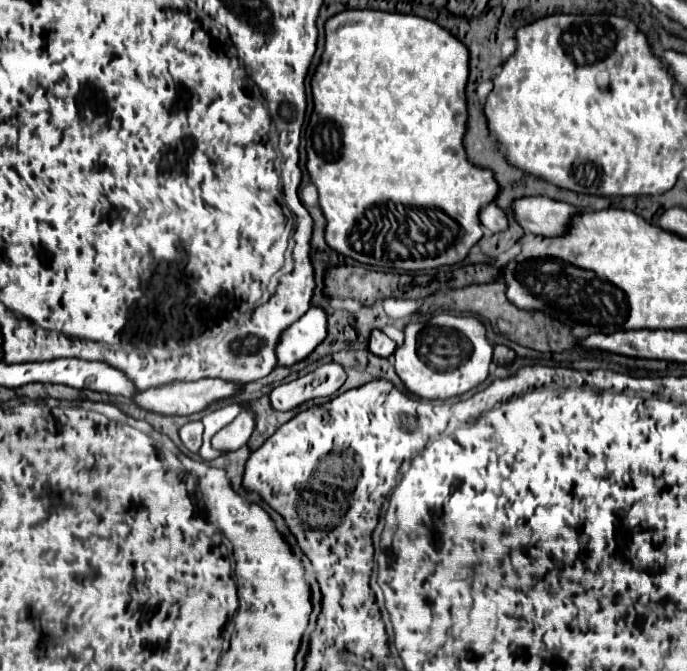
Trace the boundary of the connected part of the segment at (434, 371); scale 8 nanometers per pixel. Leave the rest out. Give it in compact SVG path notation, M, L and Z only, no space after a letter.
M437 314L425 322L407 324L405 342L393 354L397 376L403 380L409 392L429 398L445 400L465 394L489 376L493 346L485 336L485 326L475 316Z

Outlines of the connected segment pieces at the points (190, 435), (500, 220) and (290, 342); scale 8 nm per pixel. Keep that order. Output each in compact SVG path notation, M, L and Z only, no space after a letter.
M197 420L197 422L187 422L181 430L179 430L179 436L181 436L181 442L185 444L187 450L191 452L199 452L201 448L201 436L203 436L203 424Z
M493 202L487 204L487 206L483 206L483 210L481 210L481 214L479 214L479 222L481 222L481 226L485 226L491 234L503 232L503 230L507 228L507 218L505 218L503 210L497 208Z
M311 306L305 316L283 330L277 344L277 366L293 366L305 360L315 346L327 336L327 316L321 308Z

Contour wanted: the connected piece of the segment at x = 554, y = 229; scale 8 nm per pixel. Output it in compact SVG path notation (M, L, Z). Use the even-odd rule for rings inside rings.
M525 196L513 200L515 222L531 234L557 236L569 224L569 218L577 210L567 204L547 196Z

